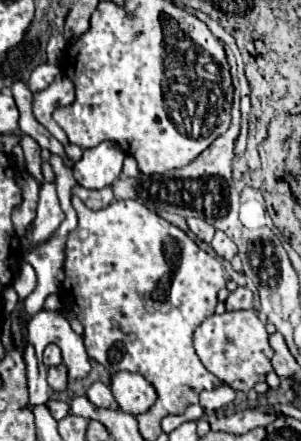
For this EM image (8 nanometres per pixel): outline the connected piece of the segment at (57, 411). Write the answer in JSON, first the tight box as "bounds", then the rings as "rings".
{"bounds":[46,399,68,419],"rings":[[[48,399],[46,407],[48,407],[48,411],[52,413],[52,417],[54,417],[54,419],[62,419],[62,417],[66,417],[66,415],[68,415],[68,403],[64,403],[64,401]]]}

